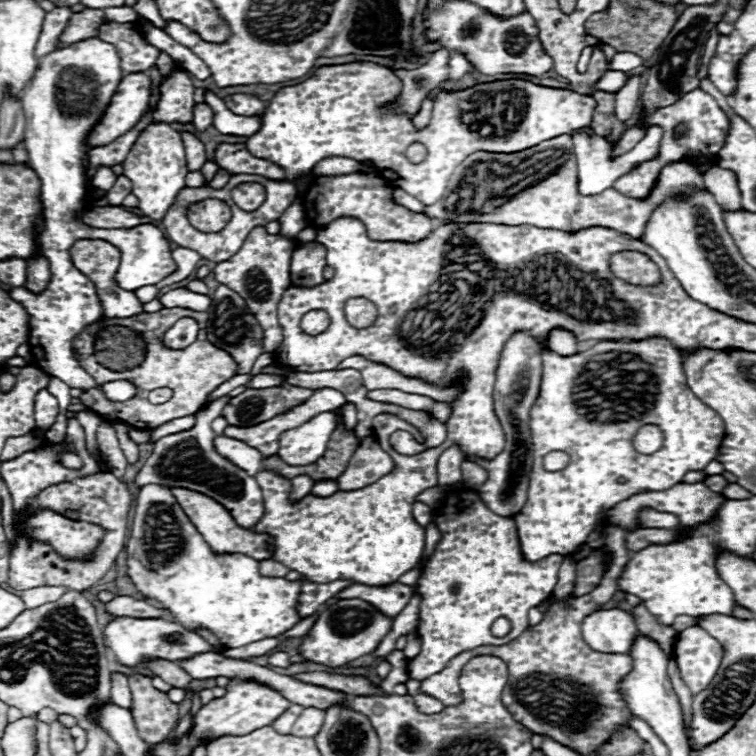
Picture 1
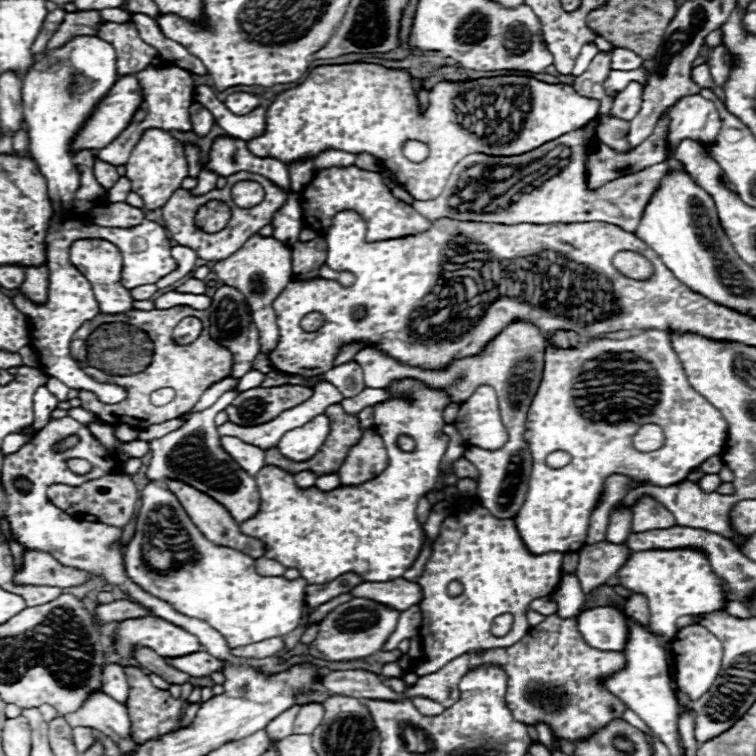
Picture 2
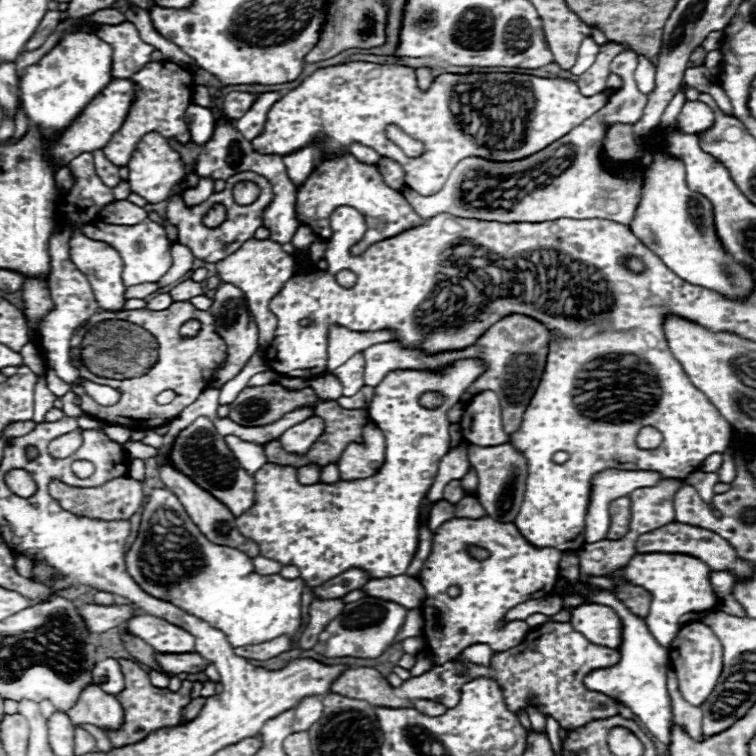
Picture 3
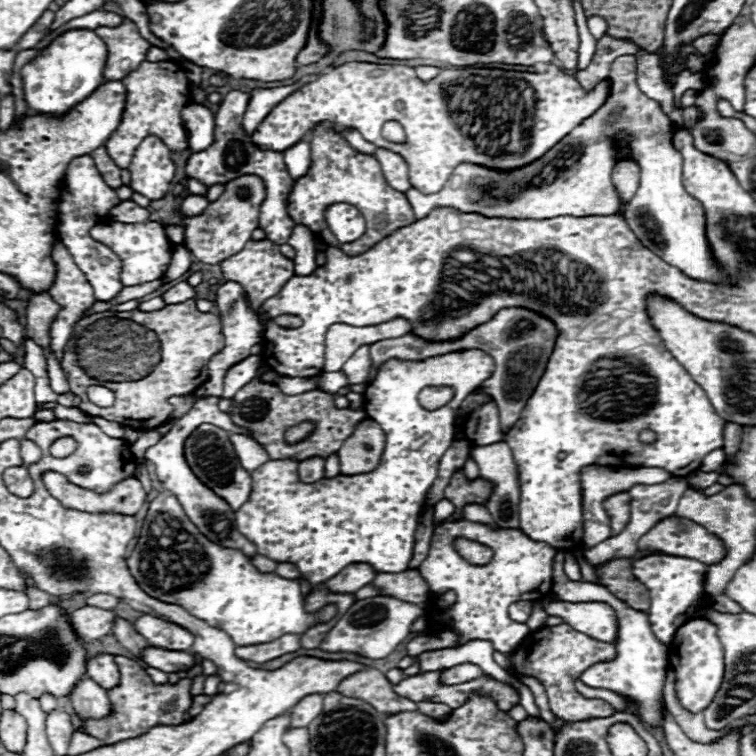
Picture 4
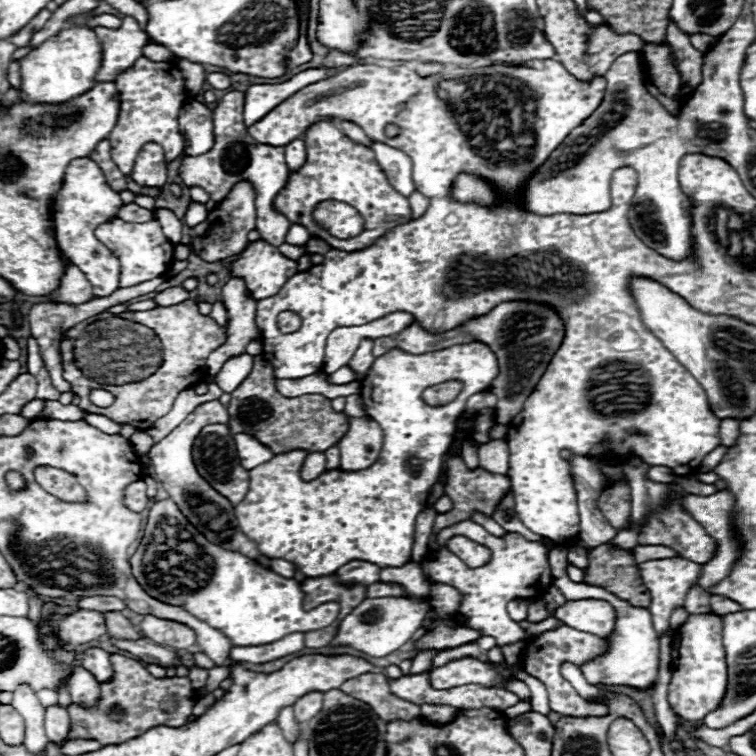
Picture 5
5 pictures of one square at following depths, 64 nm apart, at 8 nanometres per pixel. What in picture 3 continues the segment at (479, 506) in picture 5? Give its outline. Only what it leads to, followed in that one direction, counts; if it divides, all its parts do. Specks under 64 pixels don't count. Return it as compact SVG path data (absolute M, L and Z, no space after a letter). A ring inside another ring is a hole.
M452 480L452 482L450 482L446 488L444 488L444 500L452 502L452 504L460 502L464 496L466 496L466 492L462 490L462 486L460 486L460 480Z

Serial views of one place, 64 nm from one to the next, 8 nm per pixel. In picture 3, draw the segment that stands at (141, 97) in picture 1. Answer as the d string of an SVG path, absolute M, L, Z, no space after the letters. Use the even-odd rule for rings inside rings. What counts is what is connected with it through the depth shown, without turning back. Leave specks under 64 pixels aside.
M116 78L112 80L110 88L102 90L100 96L96 96L86 110L82 112L82 116L66 130L66 134L54 144L50 146L50 154L54 160L68 164L72 158L76 158L82 152L94 152L94 150L102 150L110 138L122 128L122 124L126 122L130 104L134 100L134 82L130 78Z

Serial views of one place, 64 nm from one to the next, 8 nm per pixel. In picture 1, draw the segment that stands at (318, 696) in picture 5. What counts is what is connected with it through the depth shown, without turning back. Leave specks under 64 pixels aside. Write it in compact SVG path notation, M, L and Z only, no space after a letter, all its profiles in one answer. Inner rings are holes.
M304 708L302 714L298 716L298 720L294 722L294 728L292 728L292 736L310 736L314 738L320 728L324 724L324 710L318 710L318 708Z

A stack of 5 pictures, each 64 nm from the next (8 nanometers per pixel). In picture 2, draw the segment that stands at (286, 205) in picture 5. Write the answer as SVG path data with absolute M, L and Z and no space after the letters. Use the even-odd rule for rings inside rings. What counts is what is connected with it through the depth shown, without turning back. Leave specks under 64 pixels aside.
M356 166L316 172L314 178L308 182L308 186L300 192L300 204L304 212L304 224L312 230L326 230L330 226L330 220L338 212L352 210L360 214L368 224L368 234L366 234L368 242L416 236L432 226L432 222L420 216L412 206L396 200L380 174L366 172Z

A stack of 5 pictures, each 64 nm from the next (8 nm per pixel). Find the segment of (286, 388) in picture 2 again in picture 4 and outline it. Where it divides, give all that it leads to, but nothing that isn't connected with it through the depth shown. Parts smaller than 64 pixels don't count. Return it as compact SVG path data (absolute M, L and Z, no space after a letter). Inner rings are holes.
M252 380L234 396L232 408L230 408L230 418L236 426L248 428L272 460L292 458L296 462L304 462L306 458L312 458L312 456L326 460L330 454L336 454L342 448L344 440L350 438L354 434L356 426L362 420L366 420L368 416L362 408L360 410L336 408L334 398L324 392L304 392L302 396L286 396L284 392L278 392L278 386L274 386L274 384L264 384L264 382ZM304 420L316 422L318 430L314 430L314 434L298 446L286 444L284 432L290 426L304 422Z

